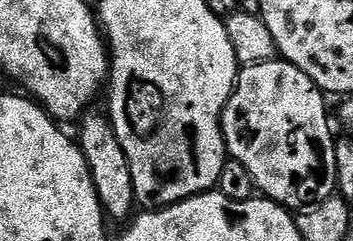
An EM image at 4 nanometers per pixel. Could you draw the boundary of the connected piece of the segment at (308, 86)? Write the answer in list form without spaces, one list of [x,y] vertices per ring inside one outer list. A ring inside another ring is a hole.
[[[274,58],[246,65],[240,71],[235,92],[223,111],[223,137],[232,161],[251,175],[266,199],[288,210],[307,210],[325,202],[337,192],[336,137],[331,136],[331,120],[327,117],[324,93],[297,66],[288,60]]]

